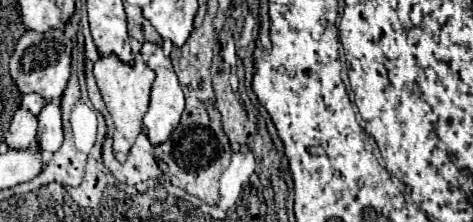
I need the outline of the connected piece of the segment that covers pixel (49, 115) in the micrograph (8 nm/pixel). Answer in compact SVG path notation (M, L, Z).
M50 101L42 113L38 115L38 135L36 139L40 141L40 147L44 151L58 151L64 139L64 131L62 131L62 113L60 113L60 105Z

